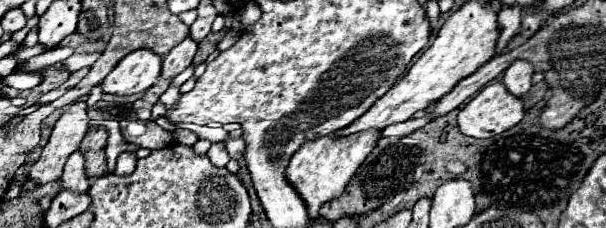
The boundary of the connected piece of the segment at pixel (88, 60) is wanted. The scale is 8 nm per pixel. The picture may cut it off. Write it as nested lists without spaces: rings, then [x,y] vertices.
[[[72,54],[68,60],[62,62],[62,68],[66,72],[76,72],[80,68],[86,68],[86,66],[92,66],[96,60],[98,60],[100,54]]]

